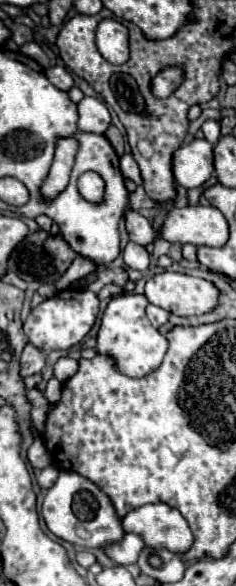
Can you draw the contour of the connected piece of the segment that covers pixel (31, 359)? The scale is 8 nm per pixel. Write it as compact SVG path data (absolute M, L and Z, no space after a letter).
M27 343L21 355L21 375L29 377L35 373L41 373L41 369L45 367L45 353L41 349L37 349L35 345Z

